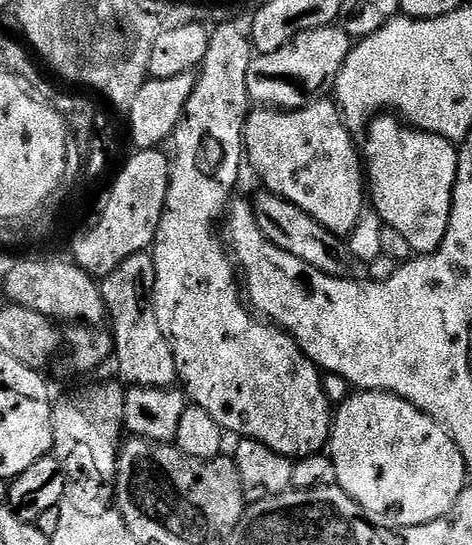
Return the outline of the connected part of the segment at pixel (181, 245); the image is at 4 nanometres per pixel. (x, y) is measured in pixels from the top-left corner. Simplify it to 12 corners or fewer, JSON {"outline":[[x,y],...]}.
{"outline":[[210,31],[171,137],[153,305],[186,397],[296,462],[321,369],[247,307],[219,225],[250,37]]}

